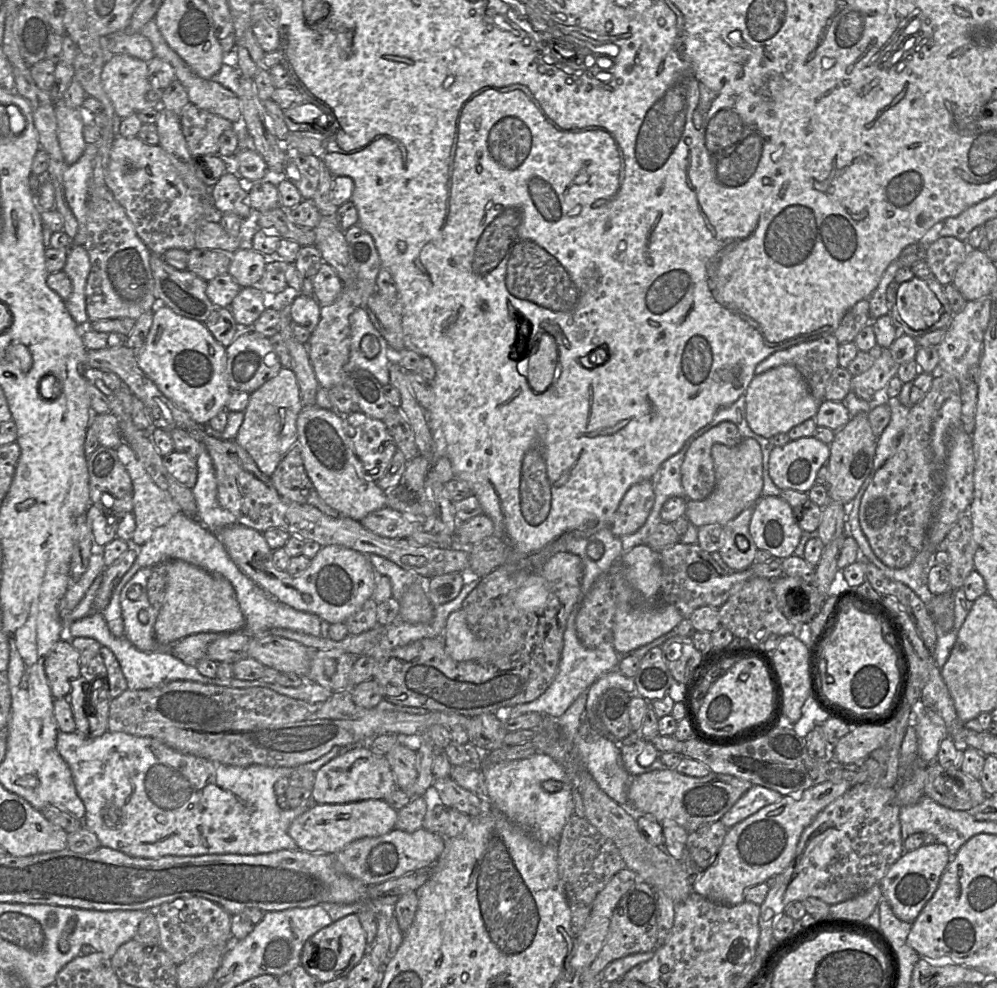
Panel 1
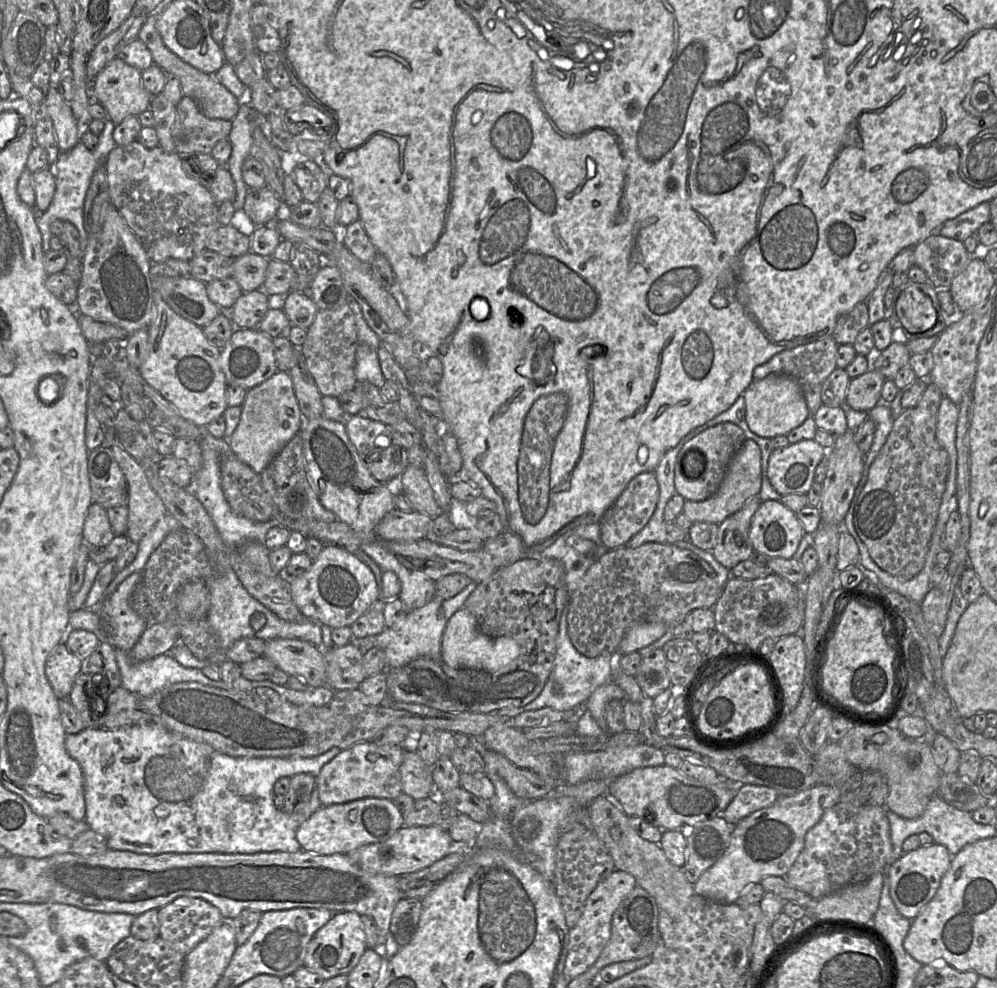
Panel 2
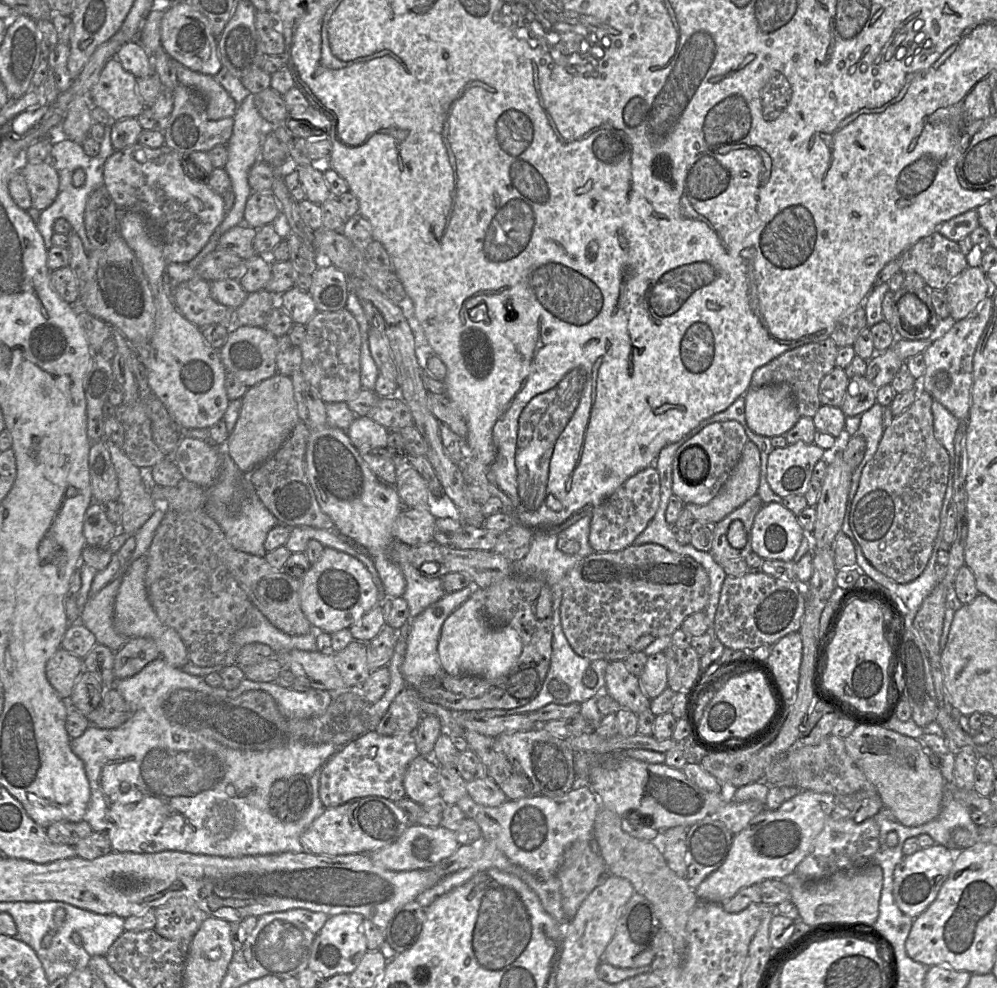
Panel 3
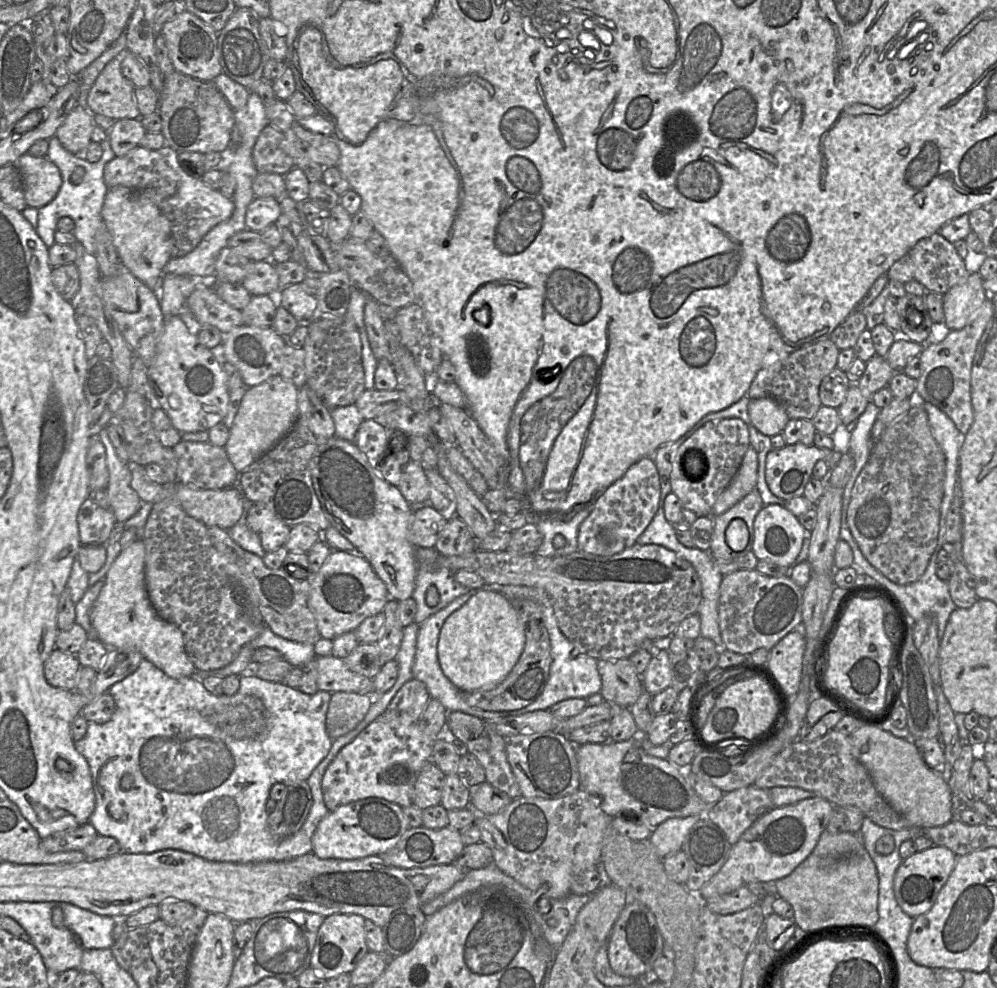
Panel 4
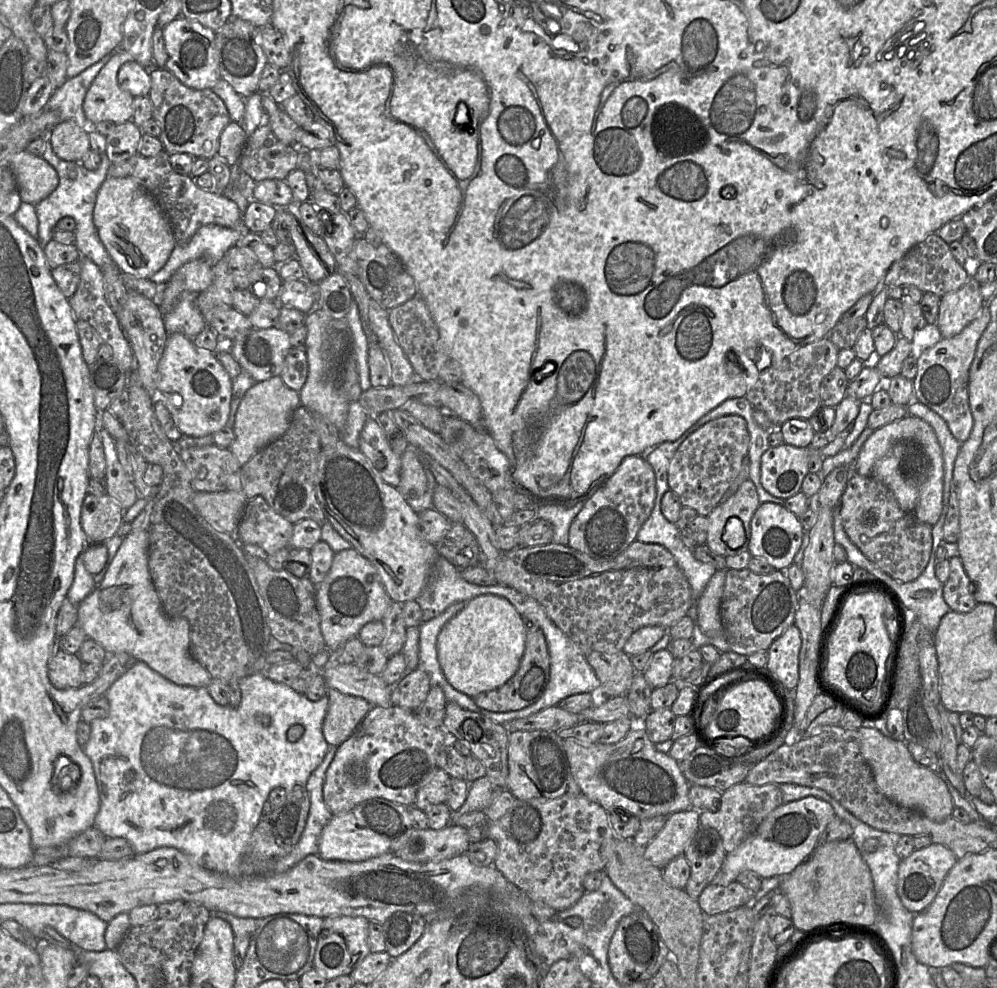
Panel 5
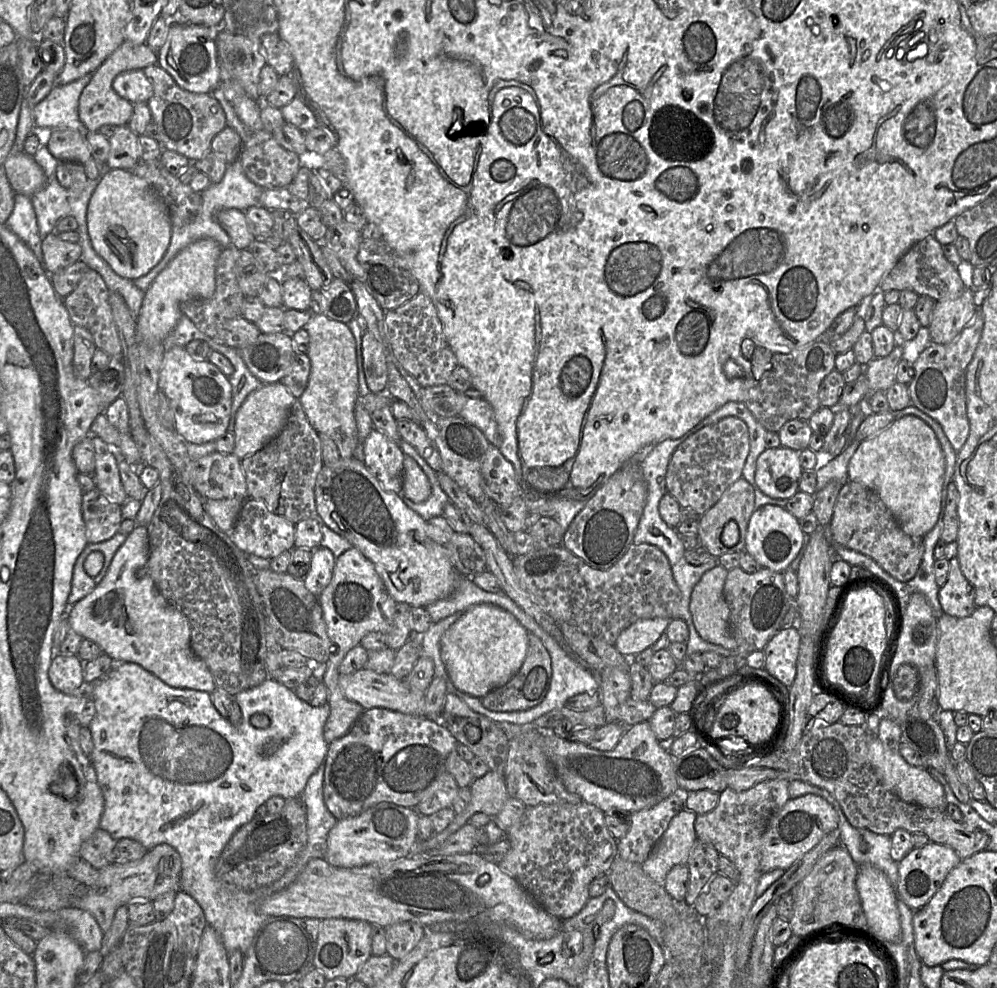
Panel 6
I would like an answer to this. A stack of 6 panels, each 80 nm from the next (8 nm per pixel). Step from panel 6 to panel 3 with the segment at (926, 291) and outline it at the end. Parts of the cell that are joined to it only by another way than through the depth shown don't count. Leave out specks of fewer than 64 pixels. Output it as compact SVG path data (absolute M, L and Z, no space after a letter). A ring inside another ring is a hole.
M934 232L921 238L900 257L900 272L917 273L929 290L944 290L968 267L957 242Z

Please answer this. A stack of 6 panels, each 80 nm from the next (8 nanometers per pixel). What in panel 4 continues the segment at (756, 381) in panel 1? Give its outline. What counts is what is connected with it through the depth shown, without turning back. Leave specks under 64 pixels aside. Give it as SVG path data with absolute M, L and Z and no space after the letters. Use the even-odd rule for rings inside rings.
M773 398L750 399L748 413L755 428L769 437L782 433L790 419Z

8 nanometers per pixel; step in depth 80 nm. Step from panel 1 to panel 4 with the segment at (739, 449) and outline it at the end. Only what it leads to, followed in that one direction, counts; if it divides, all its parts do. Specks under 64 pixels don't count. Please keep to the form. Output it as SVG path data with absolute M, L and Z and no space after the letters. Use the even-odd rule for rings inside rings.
M750 446L743 457L737 473L717 498L708 517L715 517L726 512L754 488L757 488L757 475L758 457L755 449Z

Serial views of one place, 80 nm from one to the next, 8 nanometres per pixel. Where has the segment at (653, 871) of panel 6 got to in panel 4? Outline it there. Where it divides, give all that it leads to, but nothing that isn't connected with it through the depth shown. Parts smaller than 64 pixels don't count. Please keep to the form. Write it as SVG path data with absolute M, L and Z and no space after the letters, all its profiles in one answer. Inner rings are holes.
M700 817L669 818L653 829L648 841L656 854L664 859L682 850L686 836Z

